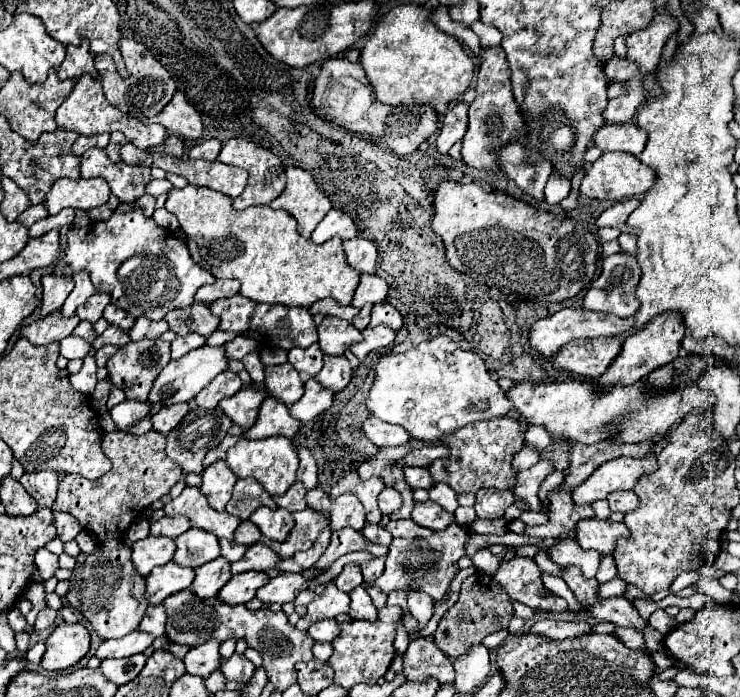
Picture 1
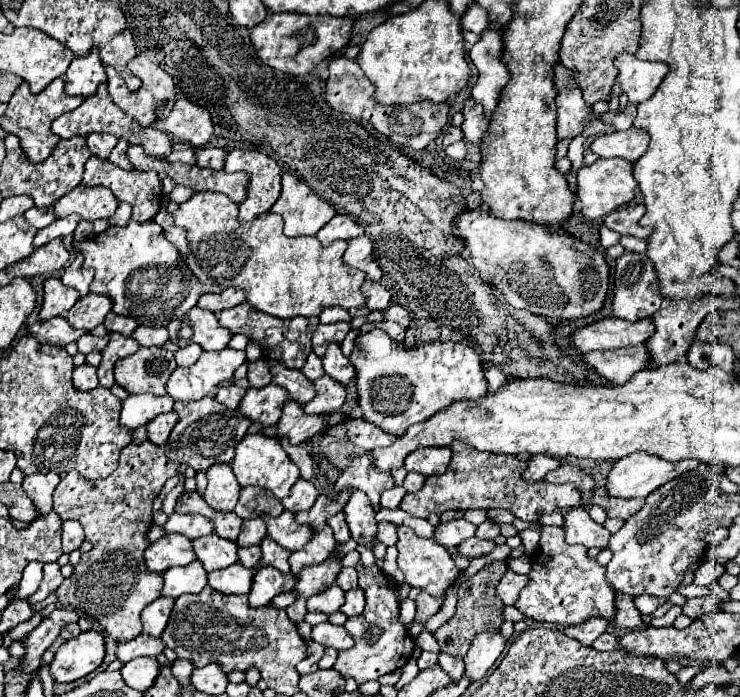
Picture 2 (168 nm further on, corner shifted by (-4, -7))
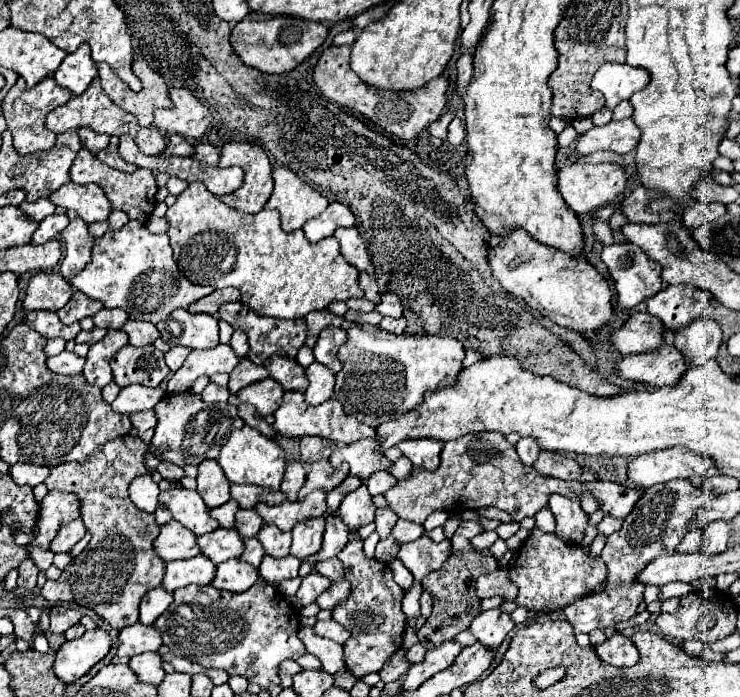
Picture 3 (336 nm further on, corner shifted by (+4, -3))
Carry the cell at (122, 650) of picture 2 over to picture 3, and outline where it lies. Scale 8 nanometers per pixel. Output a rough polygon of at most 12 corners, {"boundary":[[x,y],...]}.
{"boundary":[[129,625],[119,635],[119,657],[161,647],[153,625]]}

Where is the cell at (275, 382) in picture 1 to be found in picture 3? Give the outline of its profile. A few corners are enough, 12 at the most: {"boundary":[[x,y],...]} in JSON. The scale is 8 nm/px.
{"boundary":[[273,355],[265,363],[269,377],[287,391],[305,391],[305,369]]}

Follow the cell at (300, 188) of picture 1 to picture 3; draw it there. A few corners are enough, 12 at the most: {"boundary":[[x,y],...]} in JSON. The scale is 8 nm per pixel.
{"boundary":[[285,167],[273,169],[265,209],[297,231],[329,201]]}

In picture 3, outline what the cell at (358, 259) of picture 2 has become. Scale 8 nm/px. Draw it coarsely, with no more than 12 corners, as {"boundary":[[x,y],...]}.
{"boundary":[[355,227],[337,229],[343,257],[373,275],[371,257]]}

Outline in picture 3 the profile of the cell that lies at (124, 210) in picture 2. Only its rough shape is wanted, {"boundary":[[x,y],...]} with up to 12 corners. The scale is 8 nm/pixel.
{"boundary":[[113,209],[109,229],[121,229],[129,221],[125,213]]}

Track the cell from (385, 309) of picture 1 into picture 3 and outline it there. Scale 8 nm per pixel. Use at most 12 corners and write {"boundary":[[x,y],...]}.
{"boundary":[[383,293],[375,307],[381,315],[399,319],[401,299],[395,293]]}

